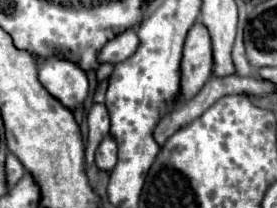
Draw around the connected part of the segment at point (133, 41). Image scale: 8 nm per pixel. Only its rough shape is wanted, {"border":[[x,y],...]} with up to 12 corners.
{"border":[[127,29],[97,53],[99,63],[121,63],[135,53],[139,39]]}

